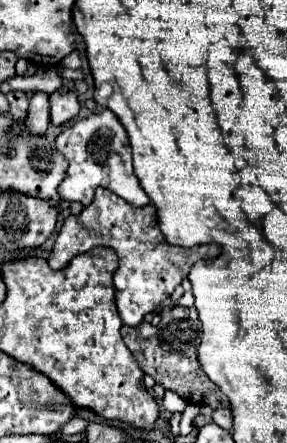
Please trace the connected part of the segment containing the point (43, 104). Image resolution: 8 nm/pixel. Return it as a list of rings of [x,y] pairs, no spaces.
[[[34,92],[30,96],[30,110],[26,118],[26,128],[30,134],[42,134],[46,132],[50,124],[50,104],[48,104],[48,94],[44,92]]]

